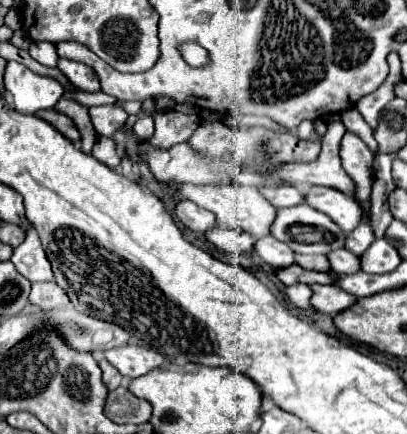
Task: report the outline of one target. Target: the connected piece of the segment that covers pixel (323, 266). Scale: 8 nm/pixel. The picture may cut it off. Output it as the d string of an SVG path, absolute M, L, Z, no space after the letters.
M295 254L295 264L299 264L305 270L315 270L315 272L329 270L329 262L327 262L325 256L303 256L303 254Z

